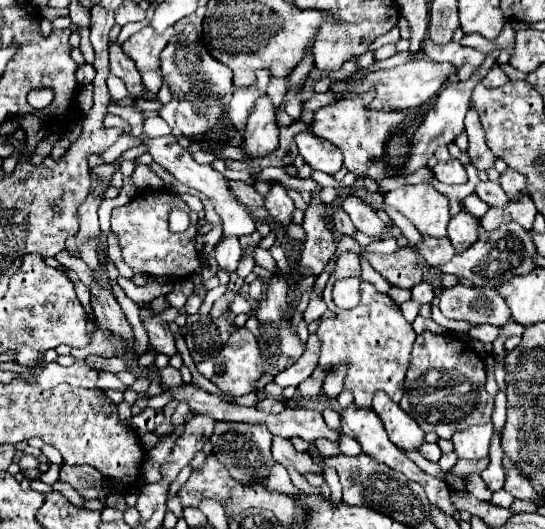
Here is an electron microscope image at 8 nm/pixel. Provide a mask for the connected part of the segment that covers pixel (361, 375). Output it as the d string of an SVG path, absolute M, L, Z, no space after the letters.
M346 251L334 261L334 271L330 273L328 285L324 289L324 301L328 305L328 311L334 315L322 317L318 321L318 337L320 337L320 367L336 367L346 365L346 377L344 377L344 389L352 391L354 403L358 407L370 409L372 397L376 391L384 391L394 403L400 403L404 393L404 373L408 369L410 361L410 349L416 339L416 333L412 325L404 319L400 307L384 293L378 293L372 283L362 281L360 283L360 305L344 311L334 305L332 301L332 287L338 279L344 277L358 277L360 275L360 261L358 255Z

